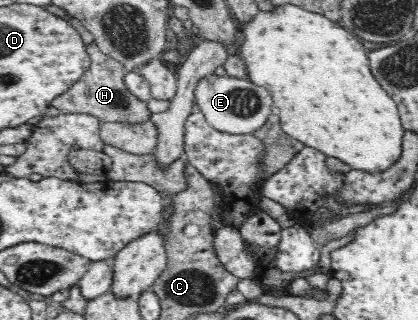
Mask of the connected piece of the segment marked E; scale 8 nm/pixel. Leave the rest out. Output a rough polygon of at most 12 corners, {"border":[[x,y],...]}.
{"border":[[220,72],[195,106],[227,135],[254,135],[275,112],[269,90]]}

